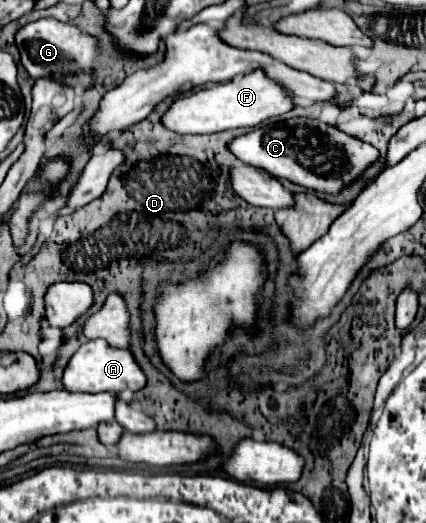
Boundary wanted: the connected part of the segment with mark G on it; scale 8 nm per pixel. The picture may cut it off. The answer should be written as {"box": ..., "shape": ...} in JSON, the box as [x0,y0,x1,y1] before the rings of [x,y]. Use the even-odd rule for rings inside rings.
{"box":[16,18,96,86],"shape":[[[40,18],[16,32],[16,46],[20,50],[20,62],[32,78],[50,76],[68,86],[92,86],[90,66],[96,52],[96,38],[82,34],[74,24],[66,24],[56,18]]]}

